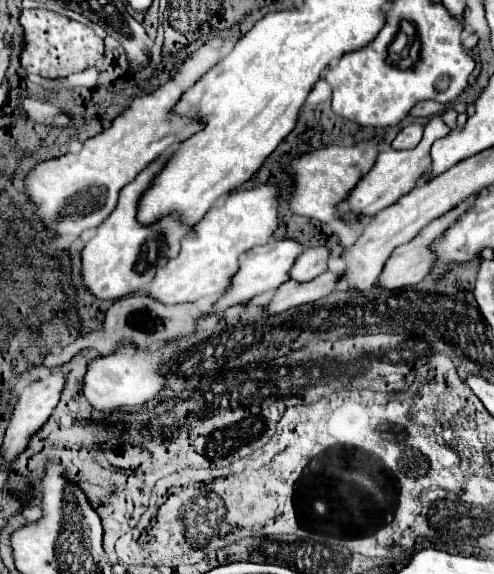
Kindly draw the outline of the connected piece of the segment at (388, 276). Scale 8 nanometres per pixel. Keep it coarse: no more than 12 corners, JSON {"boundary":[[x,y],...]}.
{"boundary":[[470,201],[428,223],[396,247],[378,289],[416,285],[432,267],[428,249],[468,209]]}

